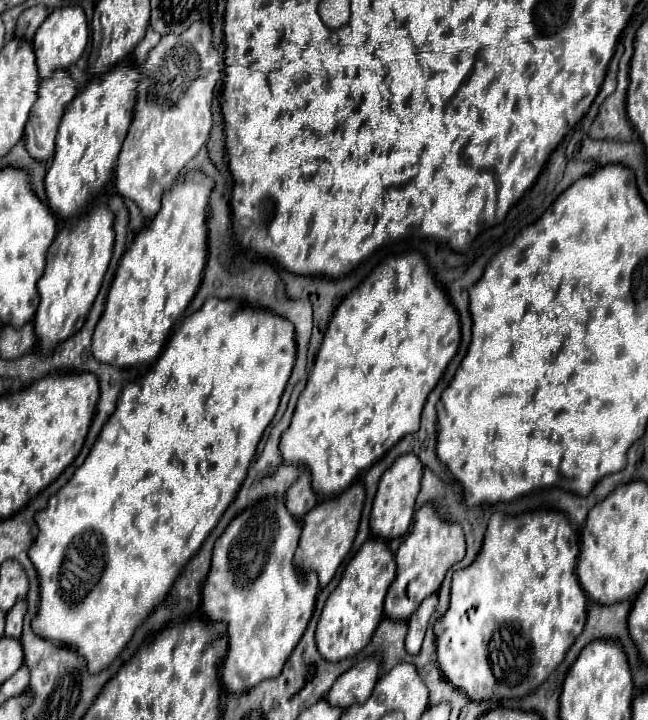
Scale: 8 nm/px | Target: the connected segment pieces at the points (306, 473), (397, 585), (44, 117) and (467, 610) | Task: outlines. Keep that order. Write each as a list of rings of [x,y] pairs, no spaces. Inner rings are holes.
[[[304,468],[300,478],[286,492],[288,512],[300,520],[300,518],[304,518],[304,514],[308,514],[308,510],[312,510],[312,506],[316,506],[316,502],[318,502],[316,494],[310,484],[310,470]]]
[[[432,502],[424,504],[414,516],[414,526],[410,534],[406,536],[406,540],[400,544],[396,552],[398,574],[386,594],[386,602],[384,602],[386,616],[394,620],[408,620],[428,594],[438,592],[446,572],[454,564],[462,562],[464,550],[466,550],[466,544],[464,544],[462,526],[458,522],[442,518]]]
[[[56,70],[56,74],[52,74],[52,78],[40,82],[38,100],[36,100],[36,106],[32,108],[32,114],[30,114],[28,126],[26,126],[26,148],[32,158],[48,160],[54,156],[54,138],[56,138],[56,130],[60,126],[60,118],[62,118],[66,106],[70,104],[70,100],[76,96],[76,92],[78,92],[76,82],[68,76],[66,70]]]
[[[540,508],[518,516],[492,514],[480,554],[468,568],[454,572],[450,608],[434,626],[438,666],[448,682],[470,700],[522,698],[556,670],[586,622],[586,596],[576,578],[578,546],[578,534],[560,510]]]

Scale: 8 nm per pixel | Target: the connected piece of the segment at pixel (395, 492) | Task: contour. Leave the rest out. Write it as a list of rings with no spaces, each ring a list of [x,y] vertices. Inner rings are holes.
[[[404,454],[404,456],[396,458],[396,462],[384,472],[384,476],[380,478],[380,484],[378,484],[378,492],[376,492],[372,516],[370,516],[370,530],[374,536],[392,540],[392,538],[400,538],[408,532],[412,516],[414,516],[414,504],[416,504],[416,498],[420,492],[420,480],[422,480],[422,464],[416,458],[416,454]],[[378,498],[384,500],[380,514],[378,514]]]

